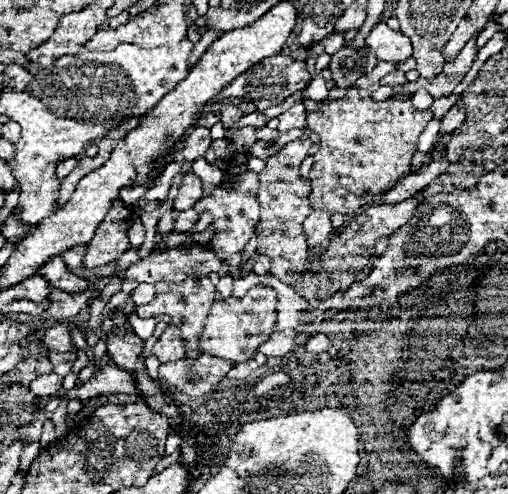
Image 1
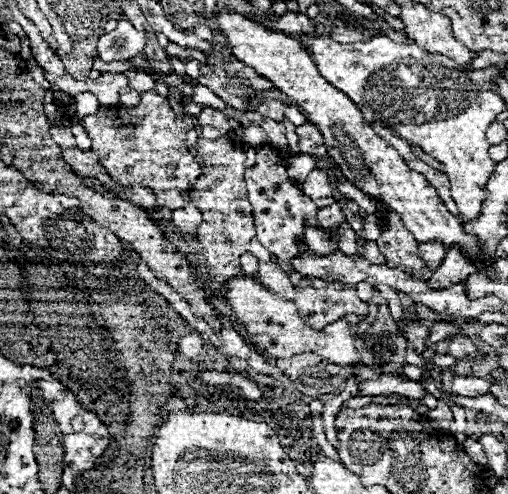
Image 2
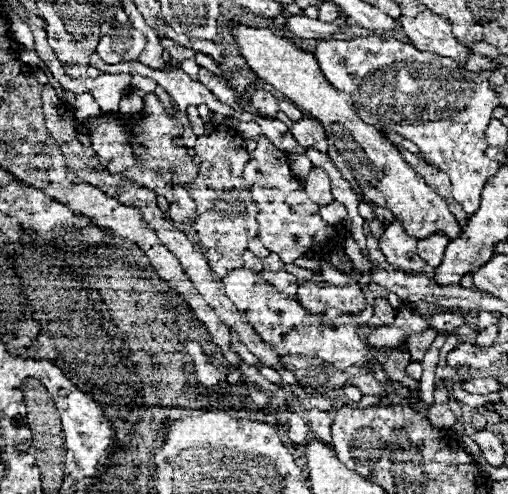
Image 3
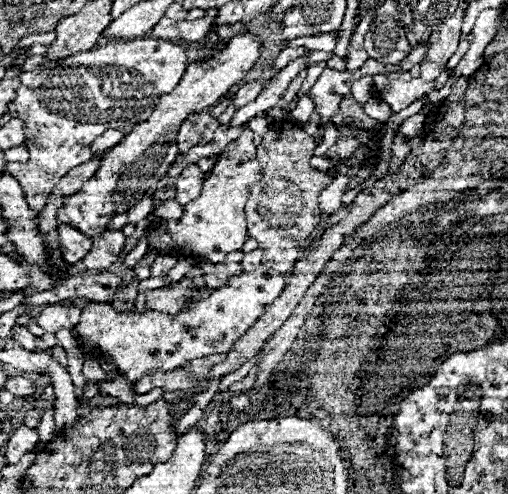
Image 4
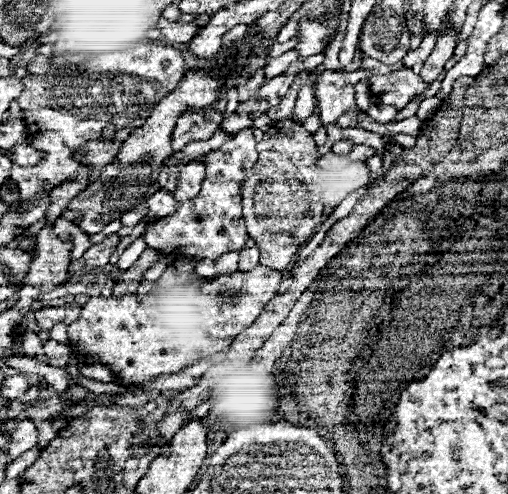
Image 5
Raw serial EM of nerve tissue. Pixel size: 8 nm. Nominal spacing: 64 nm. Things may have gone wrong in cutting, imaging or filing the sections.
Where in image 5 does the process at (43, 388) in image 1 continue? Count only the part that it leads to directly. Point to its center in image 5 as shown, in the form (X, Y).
(13, 386)

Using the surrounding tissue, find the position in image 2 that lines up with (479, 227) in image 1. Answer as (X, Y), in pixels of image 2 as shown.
(28, 227)

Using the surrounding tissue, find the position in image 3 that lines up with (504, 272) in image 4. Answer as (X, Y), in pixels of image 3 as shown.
(3, 272)

